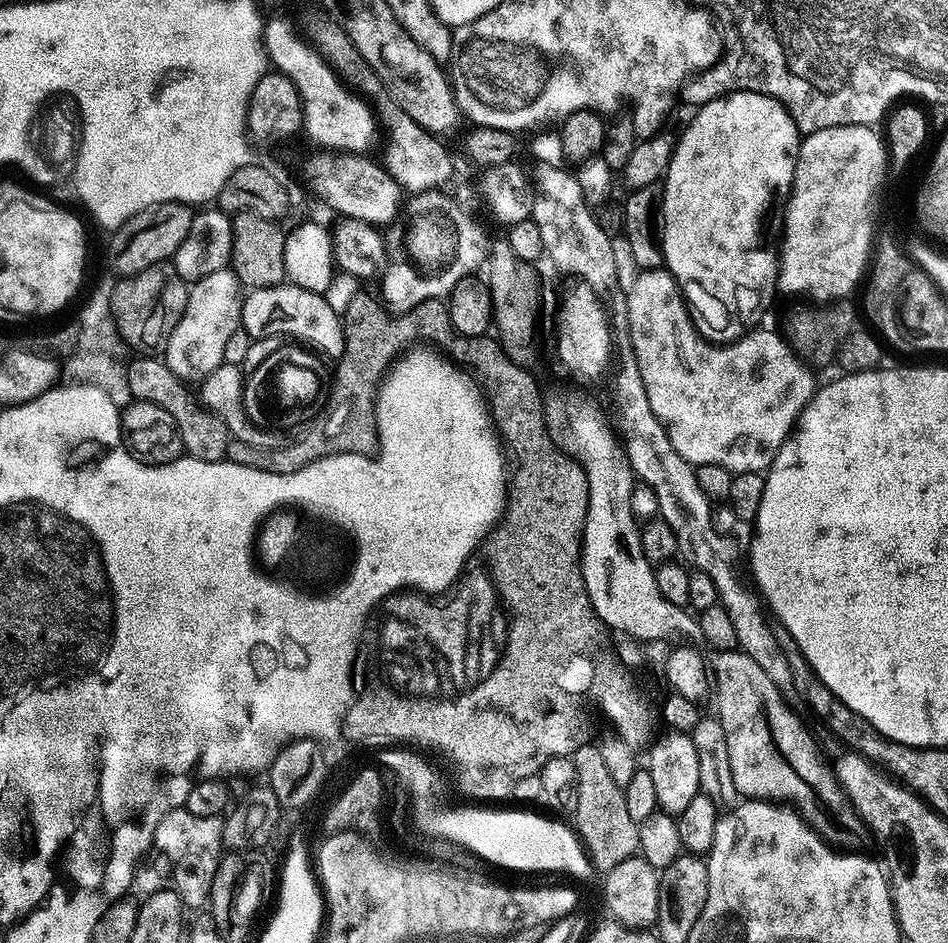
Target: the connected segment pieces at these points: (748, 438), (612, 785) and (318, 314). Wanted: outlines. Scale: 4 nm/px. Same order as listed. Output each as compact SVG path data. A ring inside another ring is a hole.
M663 267L640 270L635 274L636 281L626 292L632 349L642 374L642 386L646 386L646 398L650 398L650 410L654 410L662 422L674 450L693 466L713 464L734 474L767 473L780 448L791 436L801 412L812 401L812 393L818 387L818 381L812 377L813 369L796 355L785 337L783 340L765 326L721 345L703 340L696 329L697 321L671 274Z
M589 742L573 752L571 757L578 770L578 806L574 813L574 828L592 861L593 869L607 874L618 866L618 862L626 862L626 858L639 853L640 826L626 807L624 789L614 782L599 747Z
M291 282L269 288L254 288L244 296L240 326L256 342L267 336L284 336L280 338L299 342L325 357L338 358L344 352L344 321L341 313L332 309L328 298Z

